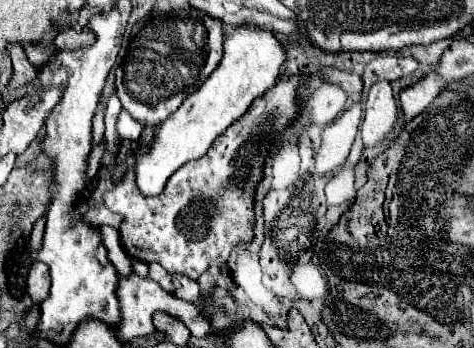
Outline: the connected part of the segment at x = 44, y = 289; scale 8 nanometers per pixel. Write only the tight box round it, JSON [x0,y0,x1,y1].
[27,261,51,305]

